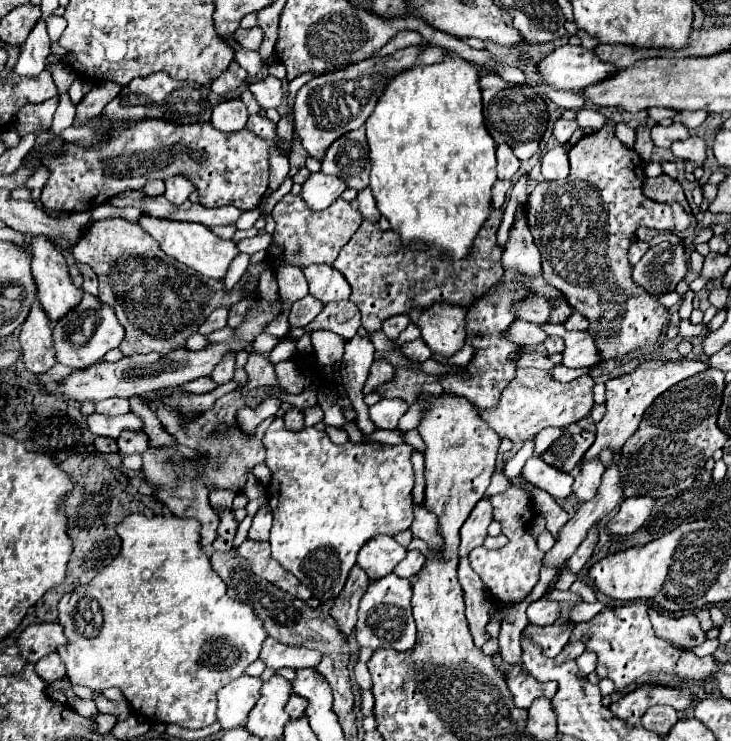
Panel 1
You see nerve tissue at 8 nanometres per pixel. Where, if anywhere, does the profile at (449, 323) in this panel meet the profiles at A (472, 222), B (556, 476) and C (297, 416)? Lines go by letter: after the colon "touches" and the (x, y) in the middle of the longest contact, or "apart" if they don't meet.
A: apart
B: apart
C: apart

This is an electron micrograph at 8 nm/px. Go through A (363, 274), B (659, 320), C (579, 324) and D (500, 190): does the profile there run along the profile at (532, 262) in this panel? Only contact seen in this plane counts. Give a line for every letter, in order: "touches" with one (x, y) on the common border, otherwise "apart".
A: touches (501, 262)
B: touches (534, 244)
C: apart
D: apart

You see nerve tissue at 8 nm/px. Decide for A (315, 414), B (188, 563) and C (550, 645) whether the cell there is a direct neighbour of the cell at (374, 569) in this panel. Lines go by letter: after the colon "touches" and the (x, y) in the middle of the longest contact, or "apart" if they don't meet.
A: apart
B: apart
C: apart

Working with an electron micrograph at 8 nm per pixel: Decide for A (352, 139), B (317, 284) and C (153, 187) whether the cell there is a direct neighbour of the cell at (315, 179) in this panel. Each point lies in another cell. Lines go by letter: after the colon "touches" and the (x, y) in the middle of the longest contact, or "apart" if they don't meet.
A: touches (335, 176)
B: apart
C: apart

